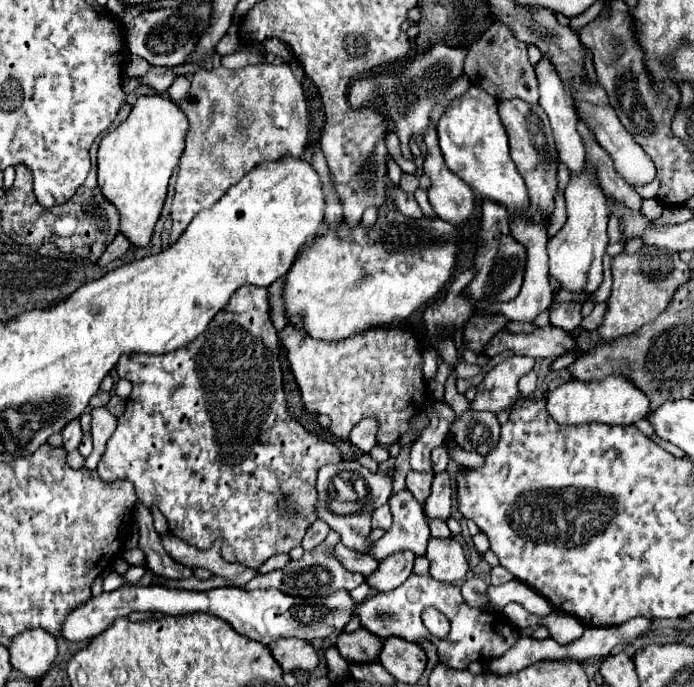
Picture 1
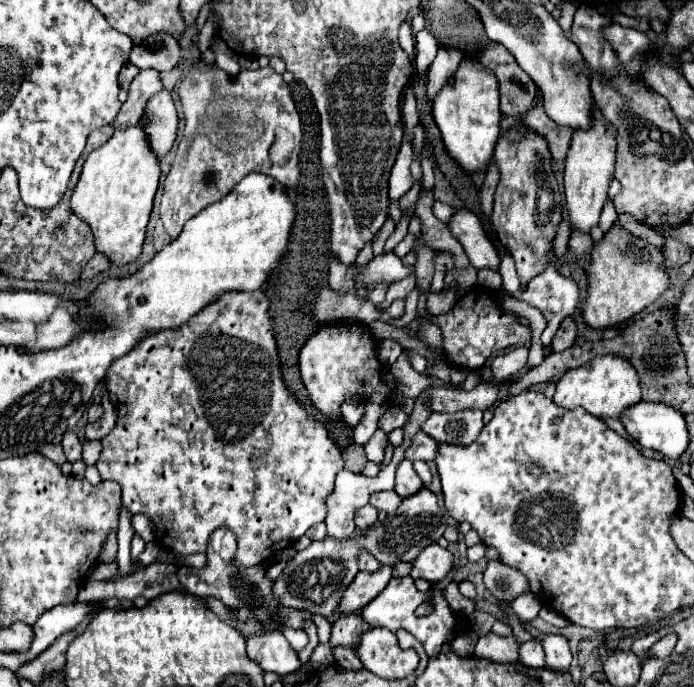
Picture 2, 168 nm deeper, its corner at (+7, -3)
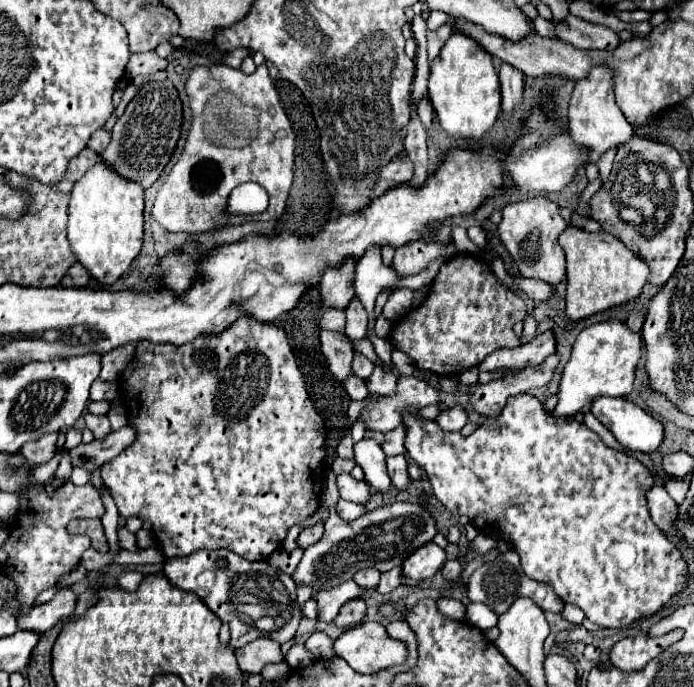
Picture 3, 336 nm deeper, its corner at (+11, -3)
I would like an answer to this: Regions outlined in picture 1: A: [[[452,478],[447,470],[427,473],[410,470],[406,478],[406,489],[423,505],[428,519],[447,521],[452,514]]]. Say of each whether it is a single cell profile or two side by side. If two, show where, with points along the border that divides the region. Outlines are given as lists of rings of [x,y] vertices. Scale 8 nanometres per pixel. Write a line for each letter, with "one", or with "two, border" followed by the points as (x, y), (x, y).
A: two, border (434, 473), (429, 494), (423, 501), (423, 505)

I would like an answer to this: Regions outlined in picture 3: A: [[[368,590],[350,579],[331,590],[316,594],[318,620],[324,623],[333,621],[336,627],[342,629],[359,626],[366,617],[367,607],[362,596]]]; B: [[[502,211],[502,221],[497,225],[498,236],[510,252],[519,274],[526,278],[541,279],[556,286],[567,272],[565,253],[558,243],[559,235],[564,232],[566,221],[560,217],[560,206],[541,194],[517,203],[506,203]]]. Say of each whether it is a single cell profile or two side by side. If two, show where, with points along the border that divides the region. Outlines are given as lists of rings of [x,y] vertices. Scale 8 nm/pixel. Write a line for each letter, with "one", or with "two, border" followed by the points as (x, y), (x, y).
A: two, border (361, 598), (353, 598), (348, 601), (338, 611), (333, 620)
B: one

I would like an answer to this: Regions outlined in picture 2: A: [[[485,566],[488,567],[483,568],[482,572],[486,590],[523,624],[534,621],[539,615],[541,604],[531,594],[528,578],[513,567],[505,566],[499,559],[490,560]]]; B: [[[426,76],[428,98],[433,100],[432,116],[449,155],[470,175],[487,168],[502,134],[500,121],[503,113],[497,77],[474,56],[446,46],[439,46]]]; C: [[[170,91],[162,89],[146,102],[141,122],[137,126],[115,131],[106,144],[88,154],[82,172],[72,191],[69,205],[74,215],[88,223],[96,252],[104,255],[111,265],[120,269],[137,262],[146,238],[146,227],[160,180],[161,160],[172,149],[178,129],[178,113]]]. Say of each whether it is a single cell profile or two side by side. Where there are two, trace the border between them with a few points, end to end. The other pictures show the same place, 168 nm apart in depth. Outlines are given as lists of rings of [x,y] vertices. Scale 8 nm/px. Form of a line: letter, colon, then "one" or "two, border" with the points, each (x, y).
A: two, border (530, 592), (520, 593), (508, 607)
B: two, border (464, 55), (459, 60), (451, 76), (437, 92), (434, 100)
C: two, border (141, 122), (151, 152), (160, 160)

